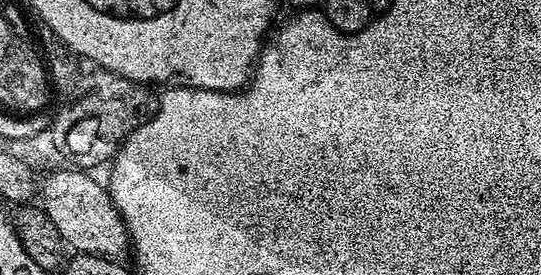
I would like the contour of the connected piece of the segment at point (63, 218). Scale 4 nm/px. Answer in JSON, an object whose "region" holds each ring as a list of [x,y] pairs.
{"region":[[[58,169],[52,170],[50,174],[39,183],[39,205],[47,216],[55,224],[64,244],[78,254],[99,255],[103,258],[119,259],[124,252],[127,253],[130,246],[130,239],[127,235],[127,226],[115,203],[111,199],[108,188],[103,186],[90,175],[90,172],[81,169],[78,175],[75,173],[61,173]]]}

